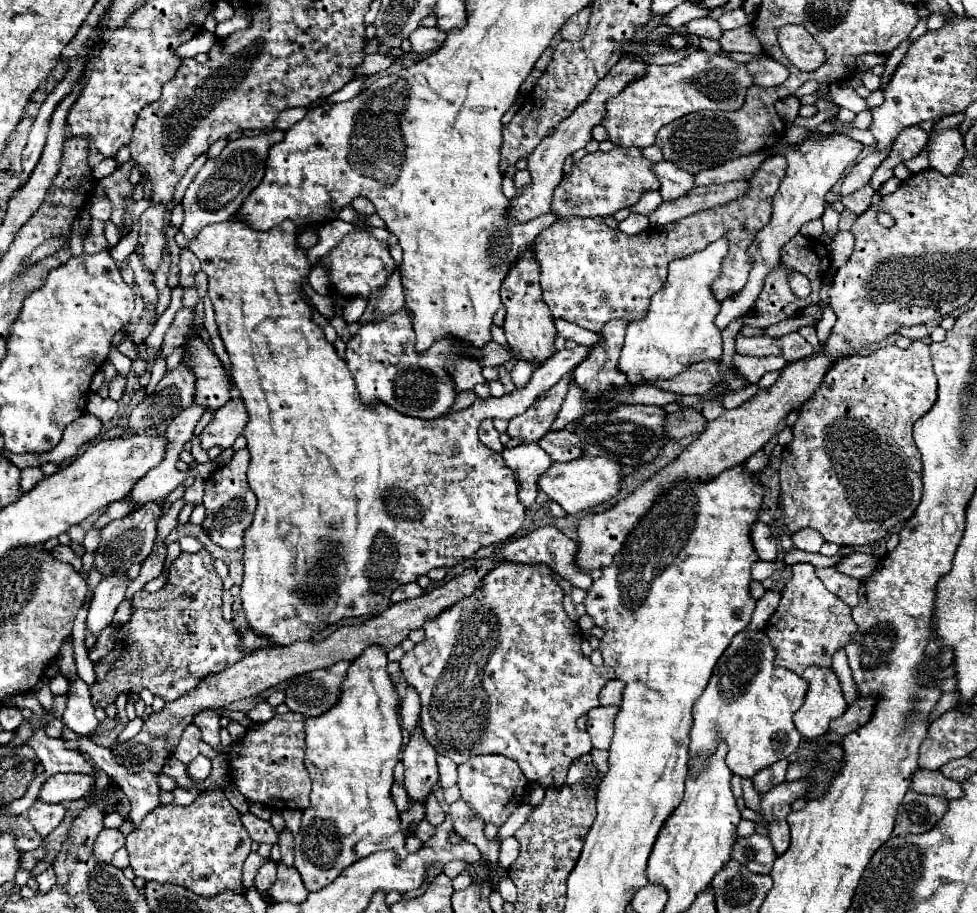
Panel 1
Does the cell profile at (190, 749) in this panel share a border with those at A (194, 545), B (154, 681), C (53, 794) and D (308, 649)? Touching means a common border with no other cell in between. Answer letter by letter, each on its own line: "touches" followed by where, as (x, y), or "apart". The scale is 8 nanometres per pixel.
A: apart
B: apart
C: apart
D: touches (180, 737)

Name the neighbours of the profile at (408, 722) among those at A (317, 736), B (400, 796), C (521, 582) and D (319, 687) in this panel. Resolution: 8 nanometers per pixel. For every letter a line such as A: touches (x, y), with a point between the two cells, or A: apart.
A: touches (400, 719)
B: apart
C: touches (419, 700)
D: apart

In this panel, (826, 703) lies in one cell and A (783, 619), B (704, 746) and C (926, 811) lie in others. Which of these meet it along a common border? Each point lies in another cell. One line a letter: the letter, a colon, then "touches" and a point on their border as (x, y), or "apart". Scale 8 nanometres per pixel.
A: touches (815, 664)
B: touches (799, 706)
C: apart

